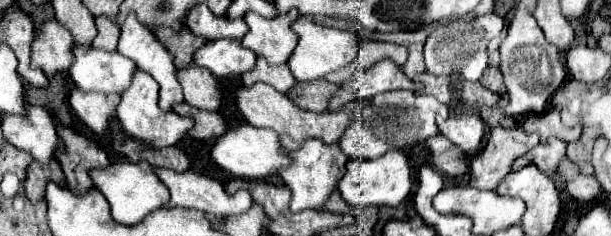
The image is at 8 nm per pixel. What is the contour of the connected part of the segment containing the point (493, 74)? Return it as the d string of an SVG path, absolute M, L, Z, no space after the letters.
M487 67L485 75L481 77L479 81L483 87L489 87L489 91L495 91L499 95L505 95L507 89L505 89L505 83L503 83L503 75L499 69L493 69L493 67Z

